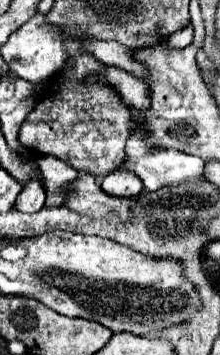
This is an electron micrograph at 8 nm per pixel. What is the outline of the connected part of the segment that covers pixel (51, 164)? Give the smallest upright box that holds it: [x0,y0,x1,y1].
[37,156,79,208]

